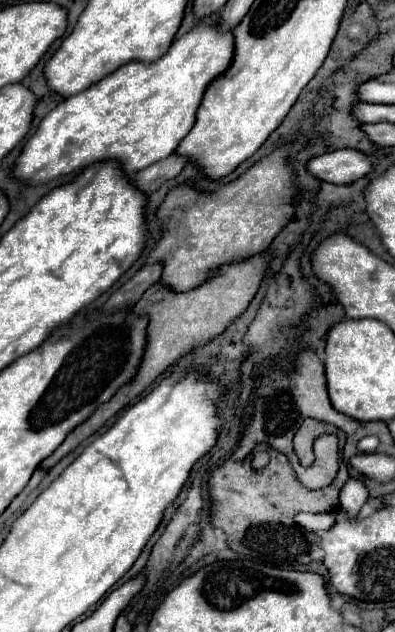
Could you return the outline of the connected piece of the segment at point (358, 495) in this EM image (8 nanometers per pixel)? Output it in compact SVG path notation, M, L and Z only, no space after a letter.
M350 477L340 491L340 507L348 513L348 517L356 517L366 499L368 499L368 489L364 485L364 479Z

